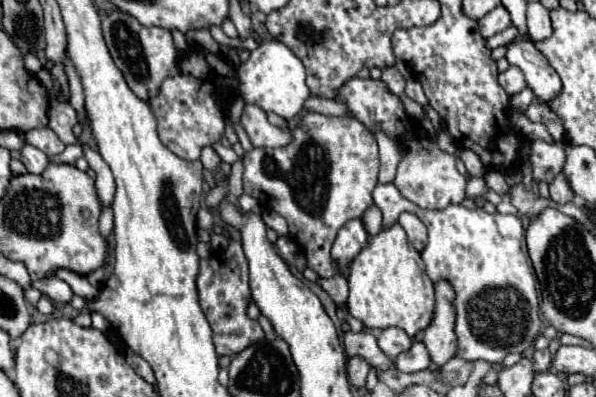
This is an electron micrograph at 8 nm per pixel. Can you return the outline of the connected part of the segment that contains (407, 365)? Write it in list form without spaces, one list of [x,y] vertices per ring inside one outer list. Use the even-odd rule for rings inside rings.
[[[416,341],[406,353],[400,353],[394,363],[404,373],[416,373],[416,371],[424,371],[424,369],[432,367],[430,353],[428,353],[428,349],[426,349],[426,345],[422,341]]]

